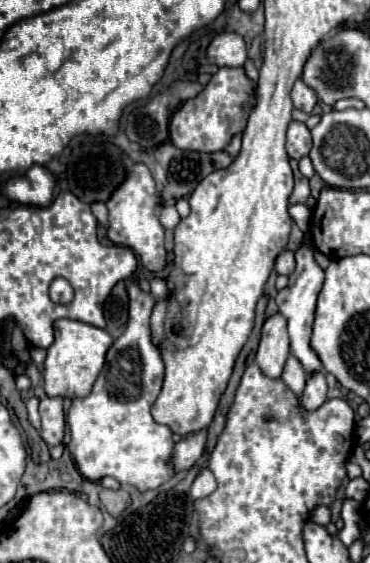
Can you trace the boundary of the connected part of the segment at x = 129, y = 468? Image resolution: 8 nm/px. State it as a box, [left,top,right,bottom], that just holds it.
[68,277,176,493]

